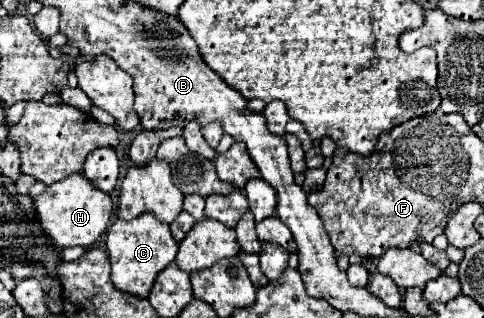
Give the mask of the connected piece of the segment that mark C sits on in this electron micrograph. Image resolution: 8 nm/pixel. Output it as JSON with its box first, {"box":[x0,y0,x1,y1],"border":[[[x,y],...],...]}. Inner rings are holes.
{"box":[107,212,177,298],"border":[[[143,212],[133,220],[115,220],[107,232],[107,254],[111,260],[111,280],[115,288],[147,298],[155,276],[175,260],[177,240],[171,236],[169,226],[155,218],[153,212]]]}

